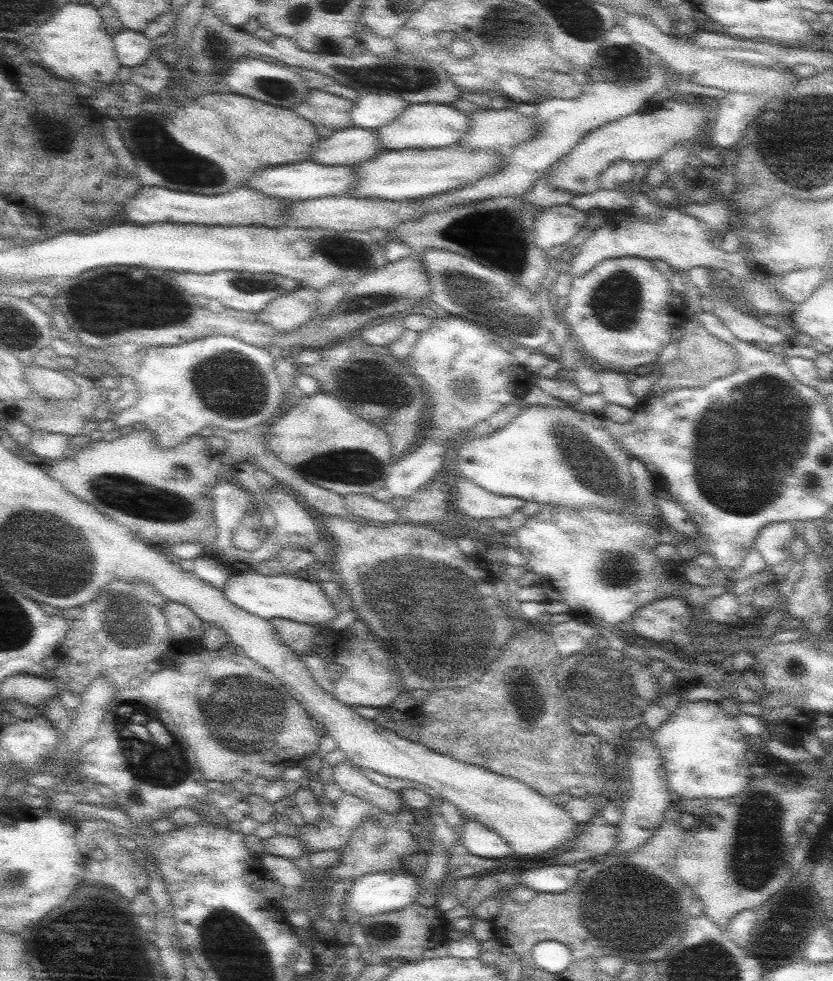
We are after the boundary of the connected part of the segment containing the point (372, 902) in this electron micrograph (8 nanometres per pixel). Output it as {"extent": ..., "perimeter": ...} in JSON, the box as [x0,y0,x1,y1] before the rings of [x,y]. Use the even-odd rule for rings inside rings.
{"extent":[347,868,420,919],"perimeter":[[[406,868],[398,872],[386,871],[367,874],[360,880],[355,881],[348,890],[347,911],[356,912],[361,919],[362,917],[371,917],[376,916],[376,914],[403,909],[417,900],[420,879],[417,874],[409,872]]]}

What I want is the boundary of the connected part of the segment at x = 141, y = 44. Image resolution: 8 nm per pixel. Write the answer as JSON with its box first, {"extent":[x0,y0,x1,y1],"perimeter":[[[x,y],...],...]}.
{"extent":[114,29,154,69],"perimeter":[[[122,29],[114,38],[114,48],[120,64],[134,69],[150,57],[154,41],[148,40],[142,31]]]}

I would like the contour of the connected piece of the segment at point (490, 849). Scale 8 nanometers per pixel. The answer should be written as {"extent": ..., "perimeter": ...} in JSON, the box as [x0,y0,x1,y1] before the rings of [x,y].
{"extent":[460,820,513,858],"perimeter":[[[466,820],[460,829],[463,845],[468,852],[482,858],[504,858],[512,854],[513,848],[492,828],[480,821]]]}

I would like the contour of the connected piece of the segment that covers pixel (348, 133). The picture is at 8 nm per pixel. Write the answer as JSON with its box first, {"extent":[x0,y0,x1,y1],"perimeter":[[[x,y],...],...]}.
{"extent":[309,126,382,166],"perimeter":[[[352,126],[344,130],[338,130],[328,138],[321,138],[315,145],[311,146],[309,157],[316,162],[328,166],[360,164],[371,158],[376,158],[382,151],[376,129],[367,129],[359,126]]]}

